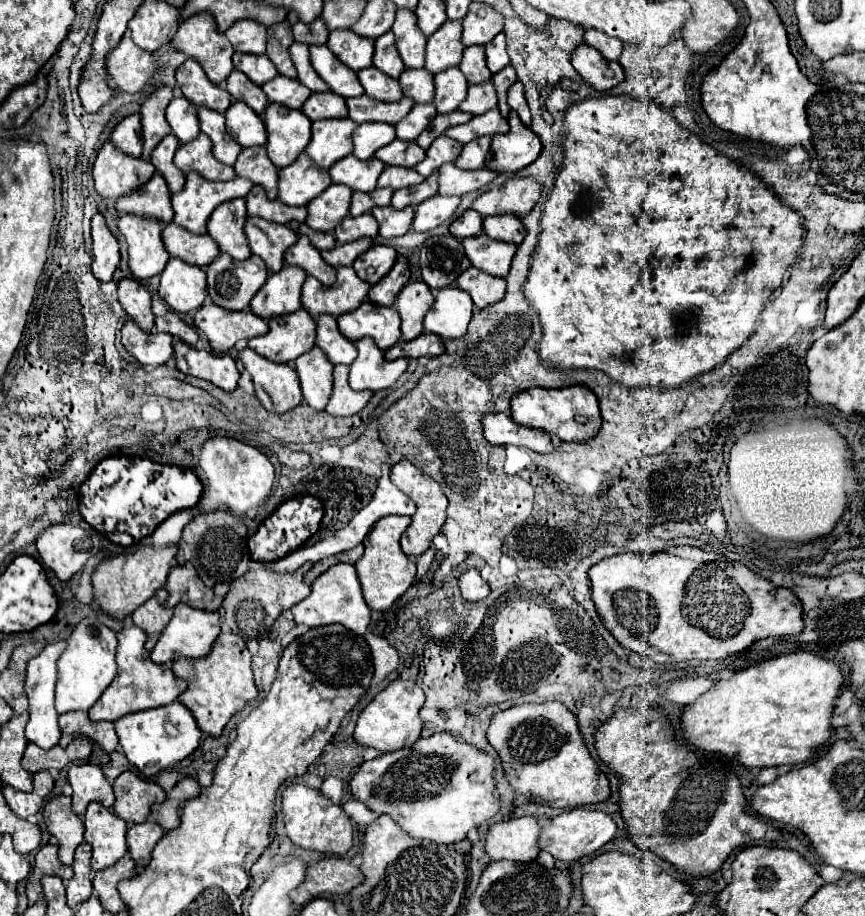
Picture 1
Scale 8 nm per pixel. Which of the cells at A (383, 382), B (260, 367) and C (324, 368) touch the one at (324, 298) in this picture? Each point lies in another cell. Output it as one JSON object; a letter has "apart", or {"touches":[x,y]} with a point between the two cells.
{"A":"apart","B":"apart","C":"apart"}

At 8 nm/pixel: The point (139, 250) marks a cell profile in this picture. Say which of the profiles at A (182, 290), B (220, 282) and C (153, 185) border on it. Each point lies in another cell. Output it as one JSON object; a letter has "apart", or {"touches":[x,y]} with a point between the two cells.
{"A":{"touches":[165,265]},"B":"apart","C":{"touches":[143,216]}}

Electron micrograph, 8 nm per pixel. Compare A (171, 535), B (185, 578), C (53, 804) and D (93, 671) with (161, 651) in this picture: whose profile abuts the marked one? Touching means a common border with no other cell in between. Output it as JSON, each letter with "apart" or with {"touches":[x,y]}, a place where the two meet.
{"A":"apart","B":{"touches":[195,607]},"C":"apart","D":"apart"}

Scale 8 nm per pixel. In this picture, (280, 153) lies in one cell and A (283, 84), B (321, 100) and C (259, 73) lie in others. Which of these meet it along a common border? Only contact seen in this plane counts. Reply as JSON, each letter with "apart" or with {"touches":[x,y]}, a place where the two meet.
{"A":{"touches":[285,105]},"B":{"touches":[306,115]},"C":"apart"}

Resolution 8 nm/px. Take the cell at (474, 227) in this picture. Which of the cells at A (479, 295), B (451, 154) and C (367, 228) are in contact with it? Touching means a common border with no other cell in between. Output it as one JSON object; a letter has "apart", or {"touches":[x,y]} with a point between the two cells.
{"A":"apart","B":"apart","C":"apart"}

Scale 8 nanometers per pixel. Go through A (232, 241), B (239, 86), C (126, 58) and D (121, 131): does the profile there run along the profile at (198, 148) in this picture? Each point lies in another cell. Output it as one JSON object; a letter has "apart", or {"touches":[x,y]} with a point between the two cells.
{"A":"apart","B":"apart","C":"apart","D":"apart"}

